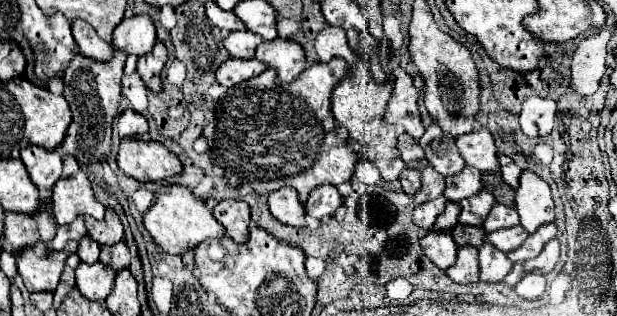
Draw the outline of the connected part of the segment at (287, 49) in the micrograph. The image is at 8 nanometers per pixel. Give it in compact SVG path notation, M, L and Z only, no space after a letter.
M274 38L270 42L262 42L256 48L254 58L276 70L276 82L292 82L306 68L304 50L294 40Z

